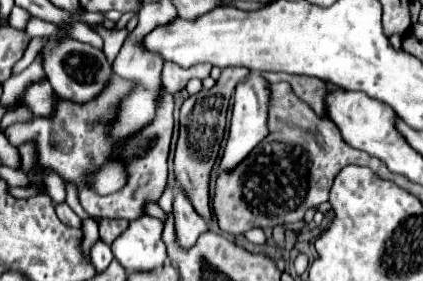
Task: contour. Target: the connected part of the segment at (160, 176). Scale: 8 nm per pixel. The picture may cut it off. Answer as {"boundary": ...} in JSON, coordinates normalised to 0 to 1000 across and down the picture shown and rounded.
{"boundary":[[[385,338],[381,345],[381,381],[371,388],[371,416],[324,480],[314,488],[310,552],[305,552],[305,658],[296,673],[253,694],[253,701],[229,701],[215,673],[187,673],[187,708],[196,744],[220,765],[220,772],[286,772],[300,786],[329,779],[343,765],[348,722],[371,722],[376,701],[390,680],[395,658],[395,559],[400,559],[400,509],[404,509],[404,473],[409,473],[409,345]]]}

